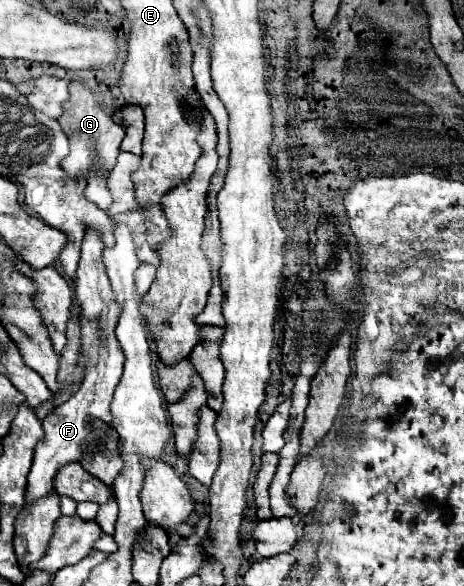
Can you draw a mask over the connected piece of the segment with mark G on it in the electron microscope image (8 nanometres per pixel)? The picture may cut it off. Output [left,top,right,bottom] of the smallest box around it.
[57,82,125,180]

